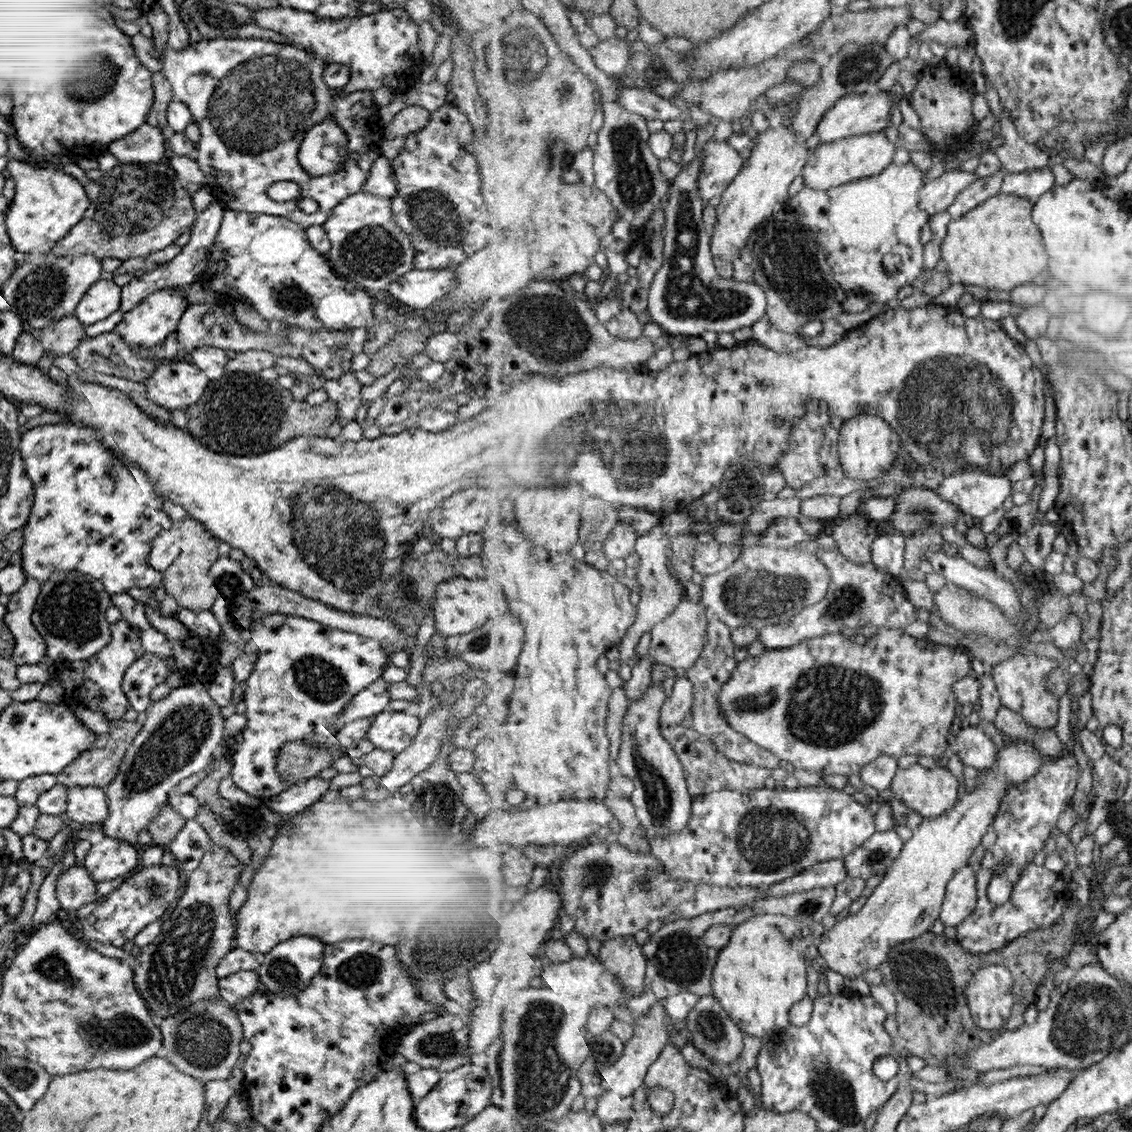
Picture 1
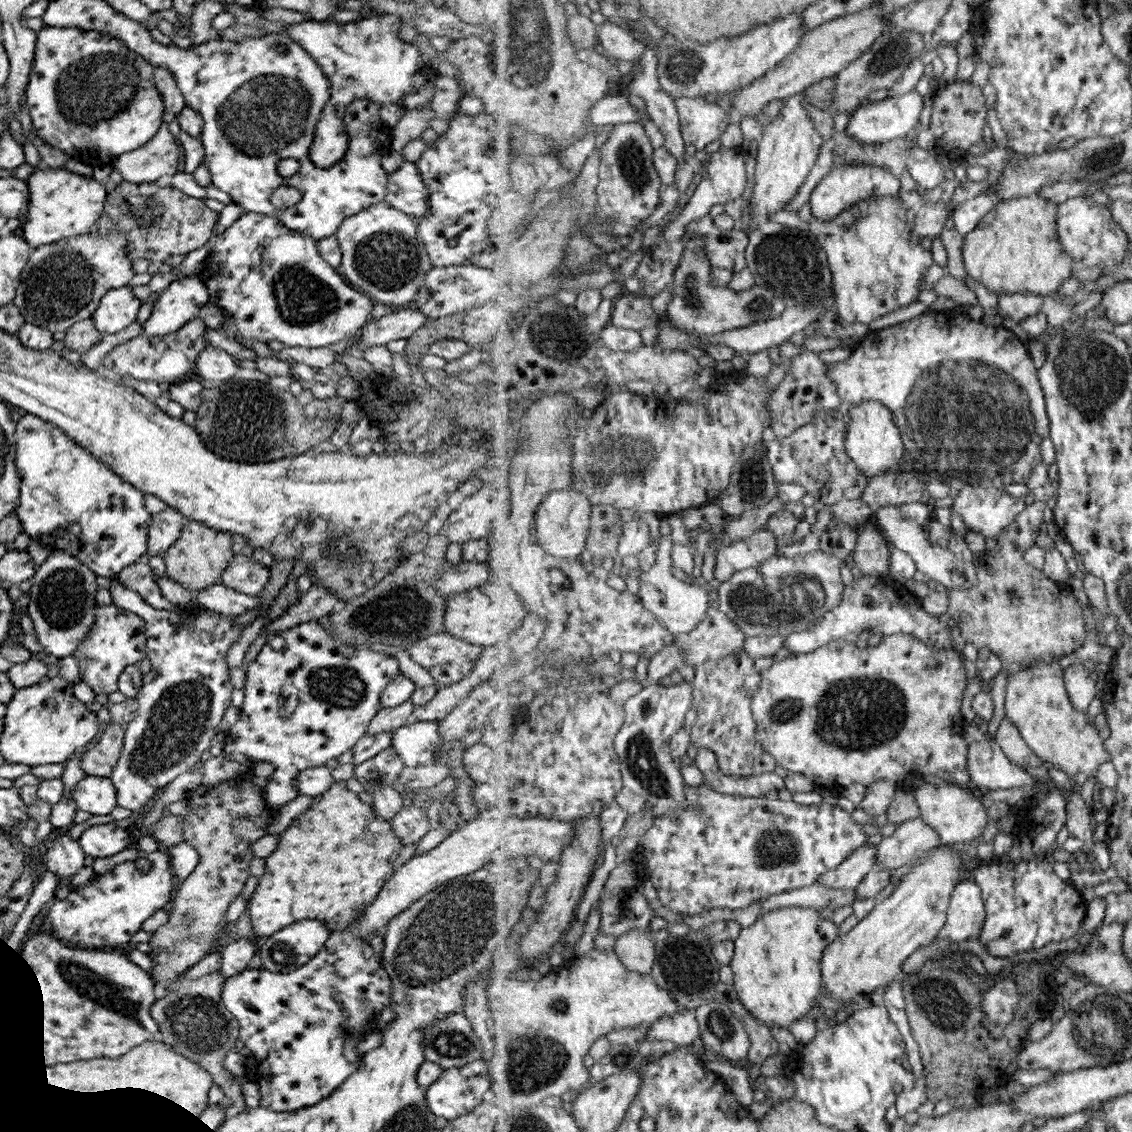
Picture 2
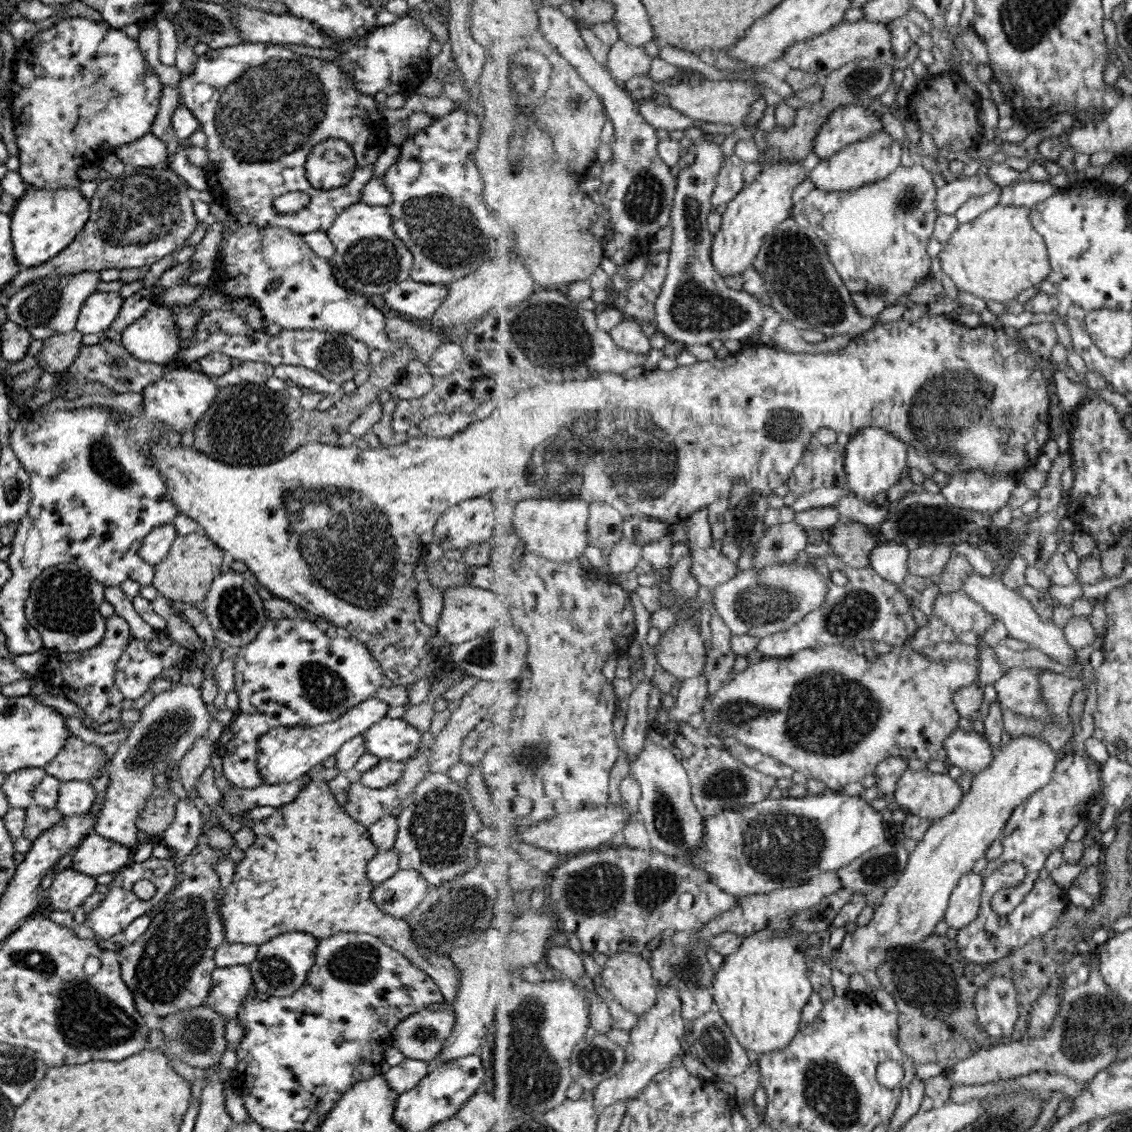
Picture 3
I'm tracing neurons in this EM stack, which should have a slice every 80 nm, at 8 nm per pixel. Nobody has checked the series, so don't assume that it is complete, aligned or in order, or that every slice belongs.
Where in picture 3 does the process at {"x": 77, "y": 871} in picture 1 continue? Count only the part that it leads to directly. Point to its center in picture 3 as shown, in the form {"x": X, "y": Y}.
{"x": 69, "y": 888}

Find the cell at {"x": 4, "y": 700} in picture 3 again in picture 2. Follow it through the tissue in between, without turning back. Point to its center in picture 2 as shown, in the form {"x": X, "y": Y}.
{"x": 44, "y": 724}

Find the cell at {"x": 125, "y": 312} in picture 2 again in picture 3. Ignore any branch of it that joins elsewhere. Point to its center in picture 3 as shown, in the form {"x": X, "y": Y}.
{"x": 100, "y": 310}

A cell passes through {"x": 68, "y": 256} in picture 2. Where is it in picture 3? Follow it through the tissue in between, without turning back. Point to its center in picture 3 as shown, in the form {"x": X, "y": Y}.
{"x": 51, "y": 306}

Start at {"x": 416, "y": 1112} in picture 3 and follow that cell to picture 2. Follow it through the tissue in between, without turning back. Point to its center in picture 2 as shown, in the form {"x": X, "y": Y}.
{"x": 458, "y": 1091}

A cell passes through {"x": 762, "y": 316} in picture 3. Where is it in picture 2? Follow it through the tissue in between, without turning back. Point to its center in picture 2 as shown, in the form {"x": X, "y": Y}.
{"x": 699, "y": 308}

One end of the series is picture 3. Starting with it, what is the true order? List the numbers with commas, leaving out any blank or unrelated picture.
3, 1, 2

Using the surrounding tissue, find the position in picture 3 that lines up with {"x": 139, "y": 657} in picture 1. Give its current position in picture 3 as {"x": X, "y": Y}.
{"x": 132, "y": 648}

